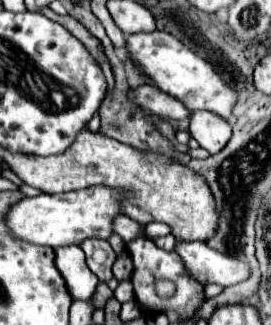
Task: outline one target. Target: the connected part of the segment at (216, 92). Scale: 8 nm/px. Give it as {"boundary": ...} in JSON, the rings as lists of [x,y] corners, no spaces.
{"boundary":[[[156,30],[156,32],[150,32],[150,34],[128,36],[126,50],[130,52],[132,60],[142,66],[144,74],[162,92],[178,98],[190,112],[206,110],[206,112],[218,114],[220,118],[224,118],[228,122],[230,120],[236,122],[234,108],[236,108],[236,102],[238,102],[238,92],[214,70],[214,66],[210,66],[210,62],[206,62],[204,58],[200,58],[198,54],[188,50],[170,32],[158,32]]]}

